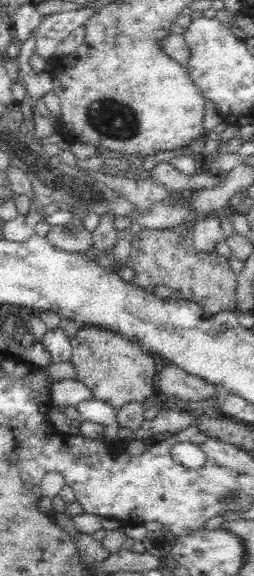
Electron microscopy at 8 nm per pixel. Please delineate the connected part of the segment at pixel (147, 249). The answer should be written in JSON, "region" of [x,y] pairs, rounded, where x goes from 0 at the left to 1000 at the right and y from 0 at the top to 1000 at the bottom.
{"region":[[[713,391],[673,398],[567,398],[512,411],[516,439],[488,450],[492,460],[531,470],[524,497],[602,509],[610,498],[681,502],[728,521],[795,533],[807,543],[937,540],[925,510],[933,476],[898,450],[846,439],[795,439],[760,420],[764,391]]]}

